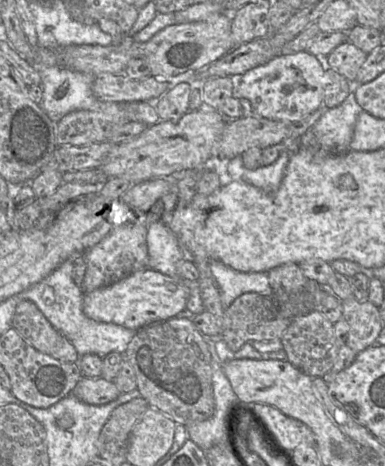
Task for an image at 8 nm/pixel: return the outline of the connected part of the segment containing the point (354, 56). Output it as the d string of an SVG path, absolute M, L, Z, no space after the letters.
M347 39L323 58L326 67L335 70L350 82L355 78L366 60L367 54Z

